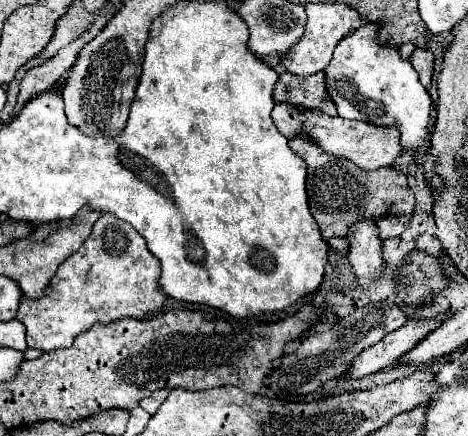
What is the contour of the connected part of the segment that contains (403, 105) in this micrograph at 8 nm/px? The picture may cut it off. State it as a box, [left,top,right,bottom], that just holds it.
[324,23,434,181]

